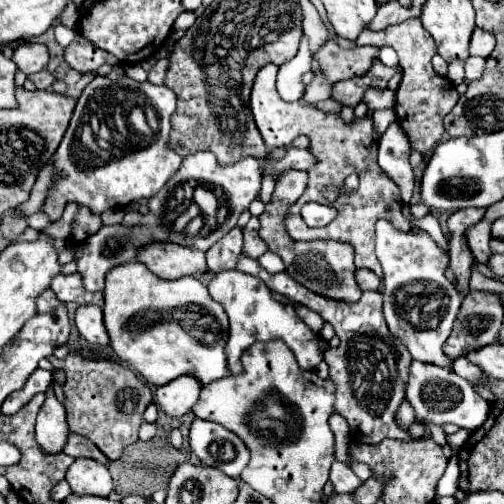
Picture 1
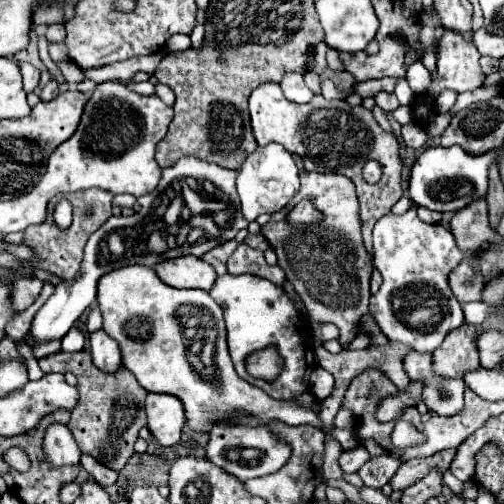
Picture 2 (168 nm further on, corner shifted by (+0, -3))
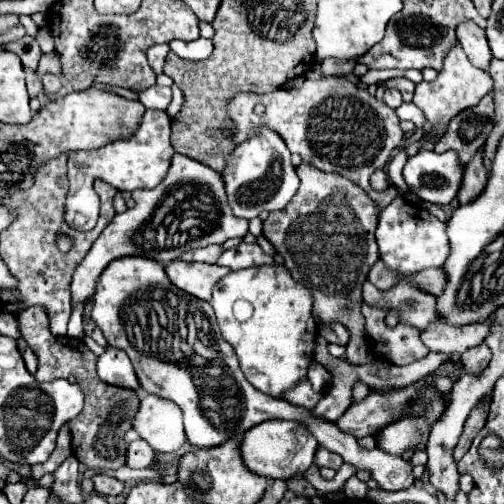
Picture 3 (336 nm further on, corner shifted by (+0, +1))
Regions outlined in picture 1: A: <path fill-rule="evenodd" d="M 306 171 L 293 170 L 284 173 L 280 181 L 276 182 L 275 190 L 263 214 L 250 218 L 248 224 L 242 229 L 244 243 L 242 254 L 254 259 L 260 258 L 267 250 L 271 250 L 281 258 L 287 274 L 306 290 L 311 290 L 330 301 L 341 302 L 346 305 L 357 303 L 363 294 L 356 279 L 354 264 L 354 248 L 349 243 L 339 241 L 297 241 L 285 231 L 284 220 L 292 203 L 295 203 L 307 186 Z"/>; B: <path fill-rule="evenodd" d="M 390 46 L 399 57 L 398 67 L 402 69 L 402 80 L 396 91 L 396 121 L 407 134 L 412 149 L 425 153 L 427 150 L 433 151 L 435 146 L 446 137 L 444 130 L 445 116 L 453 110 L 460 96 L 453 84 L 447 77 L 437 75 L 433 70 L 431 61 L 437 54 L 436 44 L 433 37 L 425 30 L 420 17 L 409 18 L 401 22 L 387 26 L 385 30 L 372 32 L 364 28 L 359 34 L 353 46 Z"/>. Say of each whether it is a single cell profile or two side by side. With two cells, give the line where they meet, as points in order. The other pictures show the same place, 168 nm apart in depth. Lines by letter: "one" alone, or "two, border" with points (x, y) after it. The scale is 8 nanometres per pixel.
A: two, border (258, 218), (257, 233), (266, 243), (268, 249)
B: one

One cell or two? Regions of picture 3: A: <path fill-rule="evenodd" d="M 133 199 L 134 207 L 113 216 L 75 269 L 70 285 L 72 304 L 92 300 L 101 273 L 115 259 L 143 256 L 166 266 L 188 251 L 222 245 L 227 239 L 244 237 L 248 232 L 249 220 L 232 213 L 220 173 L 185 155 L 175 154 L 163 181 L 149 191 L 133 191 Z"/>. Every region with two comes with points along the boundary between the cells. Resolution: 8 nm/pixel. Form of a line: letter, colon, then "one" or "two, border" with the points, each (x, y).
A: one

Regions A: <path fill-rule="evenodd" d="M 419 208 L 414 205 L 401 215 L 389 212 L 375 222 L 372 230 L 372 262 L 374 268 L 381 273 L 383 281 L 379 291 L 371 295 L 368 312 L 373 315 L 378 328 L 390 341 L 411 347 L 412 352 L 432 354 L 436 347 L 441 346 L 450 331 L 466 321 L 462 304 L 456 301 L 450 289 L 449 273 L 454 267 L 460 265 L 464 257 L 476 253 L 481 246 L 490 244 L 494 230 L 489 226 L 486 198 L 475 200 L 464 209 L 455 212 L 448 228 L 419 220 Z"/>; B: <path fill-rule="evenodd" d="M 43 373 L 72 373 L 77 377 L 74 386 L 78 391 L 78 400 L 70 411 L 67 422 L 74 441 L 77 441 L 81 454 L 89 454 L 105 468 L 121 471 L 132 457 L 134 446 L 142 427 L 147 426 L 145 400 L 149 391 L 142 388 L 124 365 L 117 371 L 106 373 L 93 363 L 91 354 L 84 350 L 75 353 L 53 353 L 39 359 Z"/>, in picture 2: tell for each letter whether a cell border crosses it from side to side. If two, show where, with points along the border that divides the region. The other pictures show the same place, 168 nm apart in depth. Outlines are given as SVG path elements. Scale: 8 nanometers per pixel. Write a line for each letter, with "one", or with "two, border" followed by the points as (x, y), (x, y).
A: two, border (449, 227), (456, 246), (465, 256)
B: one

